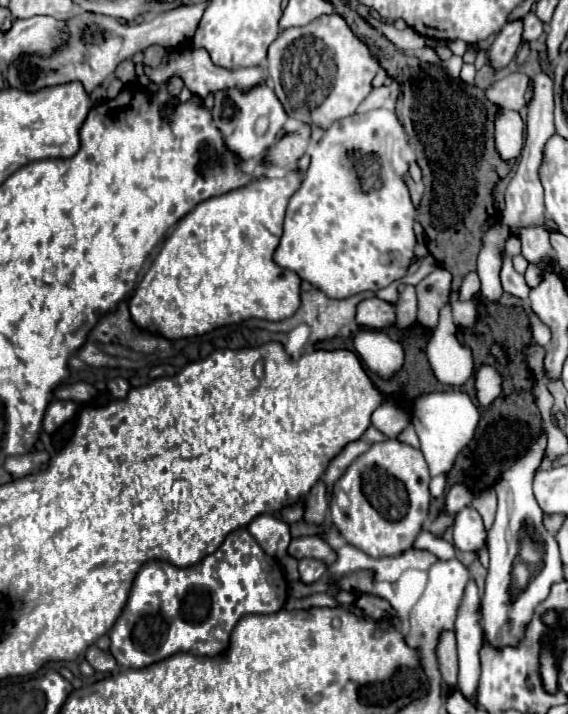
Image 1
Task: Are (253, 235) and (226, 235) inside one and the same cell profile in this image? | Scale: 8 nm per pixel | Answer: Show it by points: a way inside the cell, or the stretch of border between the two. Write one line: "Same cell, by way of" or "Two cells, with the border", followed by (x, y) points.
Same cell, by way of (238, 245)

